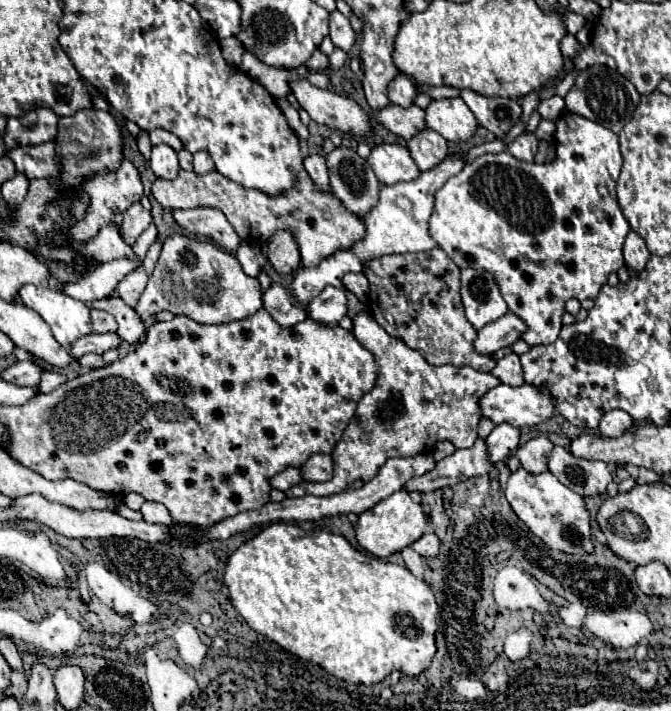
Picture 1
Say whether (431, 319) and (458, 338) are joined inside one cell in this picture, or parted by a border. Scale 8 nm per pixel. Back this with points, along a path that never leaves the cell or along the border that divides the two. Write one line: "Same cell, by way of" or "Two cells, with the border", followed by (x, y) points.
Same cell, by way of (444, 328)

